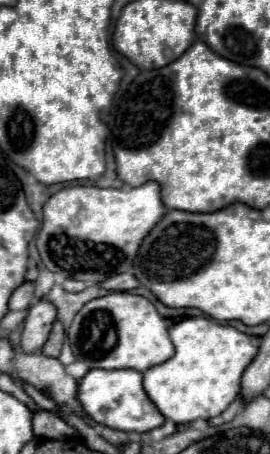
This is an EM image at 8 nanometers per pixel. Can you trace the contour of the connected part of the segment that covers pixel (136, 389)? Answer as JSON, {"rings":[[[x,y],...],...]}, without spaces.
{"rings":[[[90,370],[78,382],[78,400],[96,422],[122,432],[148,432],[162,426],[166,420],[146,396],[142,374],[136,370]]]}

